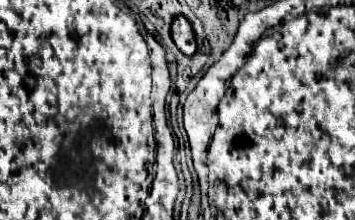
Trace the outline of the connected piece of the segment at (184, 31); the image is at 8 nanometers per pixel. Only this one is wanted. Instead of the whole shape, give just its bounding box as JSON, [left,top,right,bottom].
[171,17,195,57]

